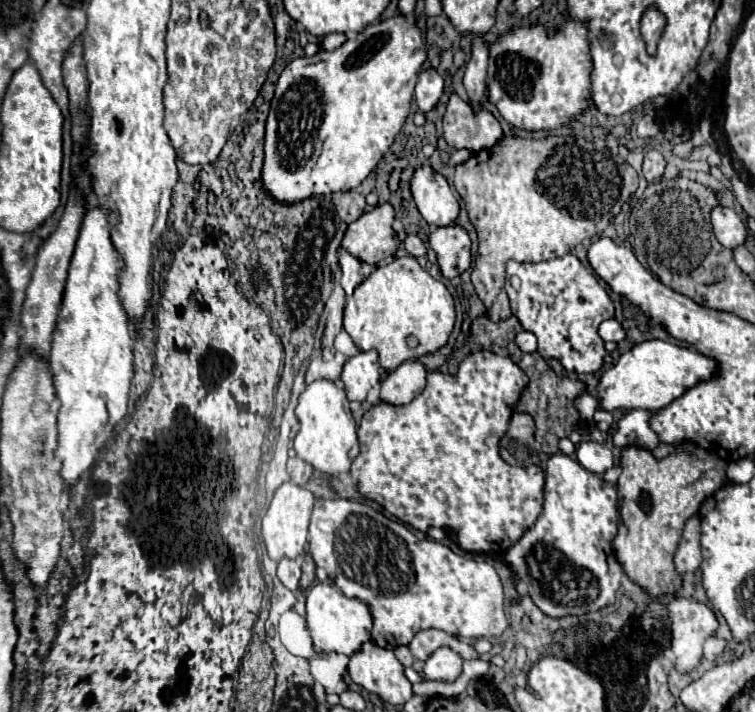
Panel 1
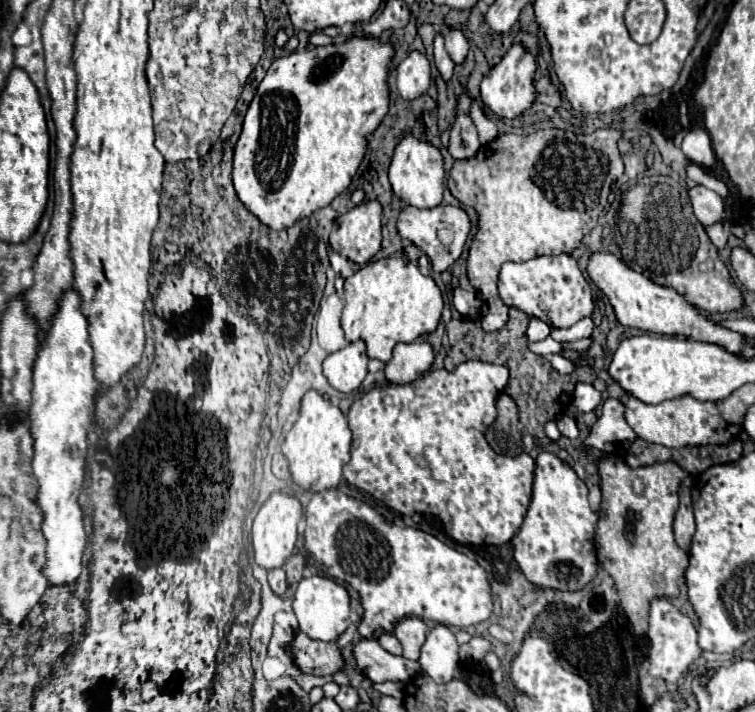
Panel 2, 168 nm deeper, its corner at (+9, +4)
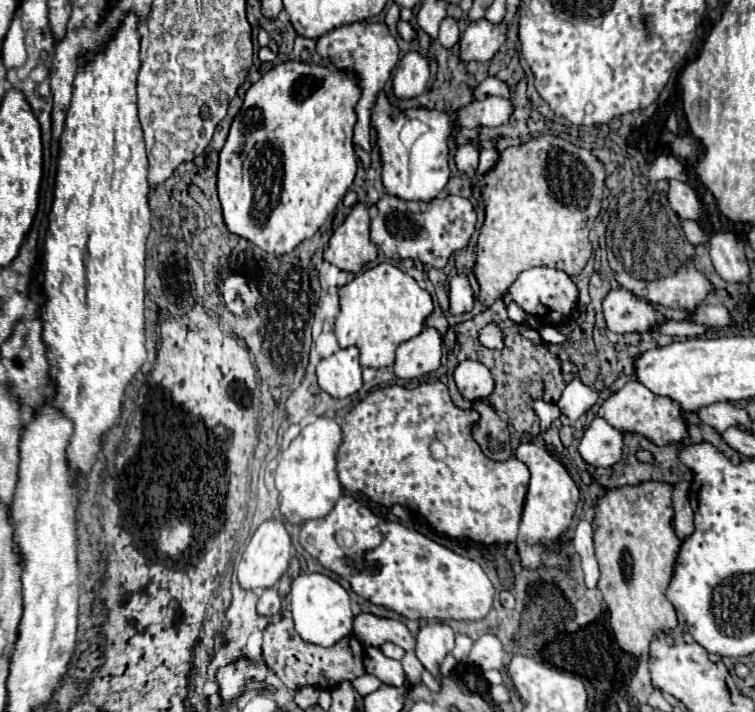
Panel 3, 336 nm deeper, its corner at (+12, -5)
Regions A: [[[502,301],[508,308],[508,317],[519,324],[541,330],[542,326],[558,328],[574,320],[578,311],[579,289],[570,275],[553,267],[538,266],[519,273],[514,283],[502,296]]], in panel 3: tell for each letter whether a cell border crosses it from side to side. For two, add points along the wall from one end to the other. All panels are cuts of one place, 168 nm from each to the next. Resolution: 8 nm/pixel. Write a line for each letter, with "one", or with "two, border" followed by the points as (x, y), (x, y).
A: two, border (507, 307), (515, 303), (524, 312), (530, 314), (541, 326)

